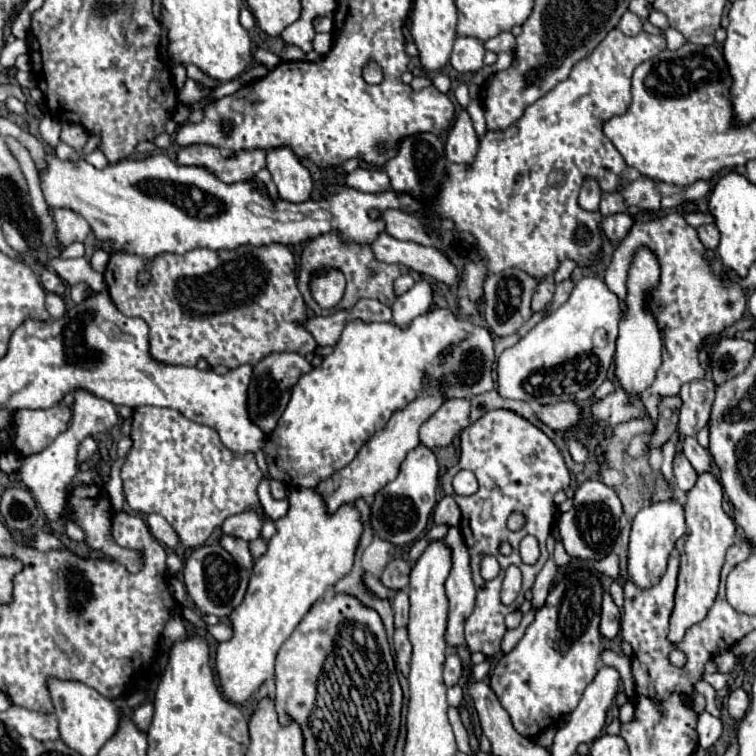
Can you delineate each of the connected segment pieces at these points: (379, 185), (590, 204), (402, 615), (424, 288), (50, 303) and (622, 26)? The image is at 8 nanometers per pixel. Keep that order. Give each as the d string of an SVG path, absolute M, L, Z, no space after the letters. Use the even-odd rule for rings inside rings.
M357 168L355 172L347 174L347 186L369 194L381 194L391 190L391 182L385 170L365 170L365 168Z
M585 178L585 180L583 180L581 194L579 194L579 204L581 204L581 208L591 210L591 212L597 212L599 200L601 200L599 182L597 182L595 178Z
M399 590L397 596L393 598L391 606L393 606L393 612L395 612L395 628L407 626L407 620L409 620L409 596L403 590Z
M419 280L409 292L397 296L395 304L391 306L393 322L399 328L407 328L417 316L425 314L429 308L431 308L431 286L425 280Z
M47 294L47 310L49 310L49 314L51 314L51 318L55 318L55 320L59 320L59 318L63 318L65 316L65 304L63 304L63 298L61 296L57 296L57 294Z
M625 12L625 16L619 22L619 30L625 32L627 36L635 36L635 34L639 34L643 30L643 18L639 18L633 12Z

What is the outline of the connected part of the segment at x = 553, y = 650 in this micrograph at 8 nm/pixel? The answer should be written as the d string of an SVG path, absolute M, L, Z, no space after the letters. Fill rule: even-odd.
M573 570L559 580L549 596L545 606L537 612L535 622L525 630L525 636L519 640L519 644L509 652L503 654L497 662L495 670L491 672L489 684L499 698L501 706L509 712L513 728L529 738L535 740L543 730L553 726L561 716L571 714L573 708L579 704L585 686L595 678L599 670L599 654L603 650L603 640L599 634L599 614L601 614L601 582L595 574L589 570Z

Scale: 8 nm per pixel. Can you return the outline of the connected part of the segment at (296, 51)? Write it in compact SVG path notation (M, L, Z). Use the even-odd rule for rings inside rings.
M283 46L279 58L281 60L305 60L305 52L297 46Z

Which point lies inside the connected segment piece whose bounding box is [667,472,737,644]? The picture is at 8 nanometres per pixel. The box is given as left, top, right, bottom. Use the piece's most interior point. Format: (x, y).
(710, 531)

